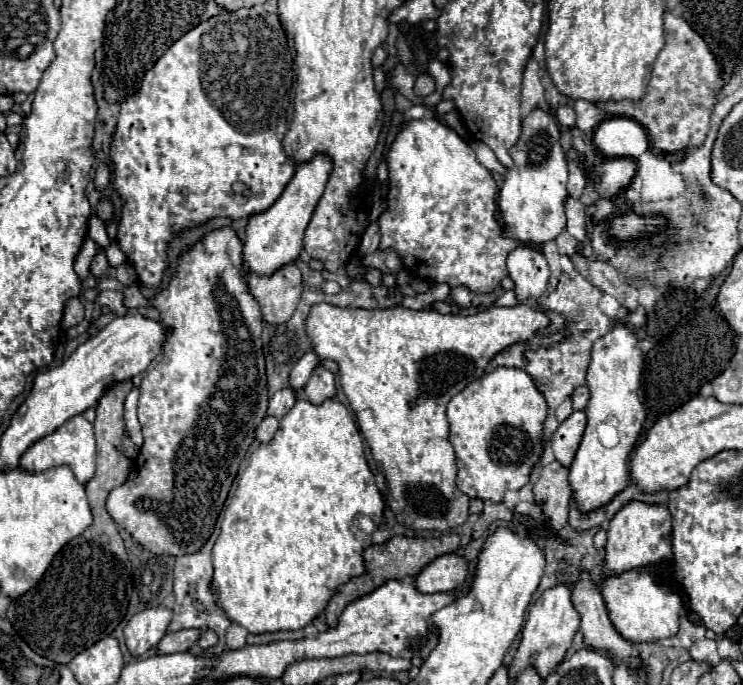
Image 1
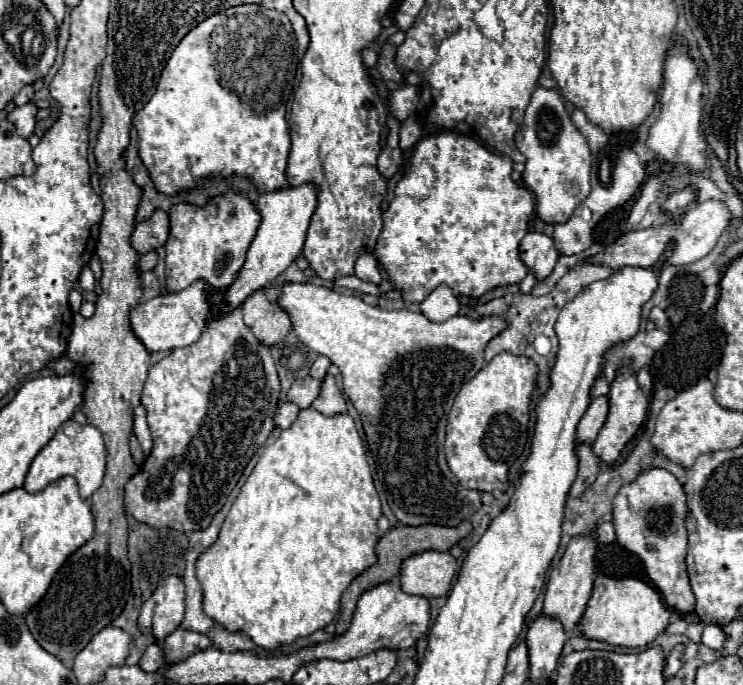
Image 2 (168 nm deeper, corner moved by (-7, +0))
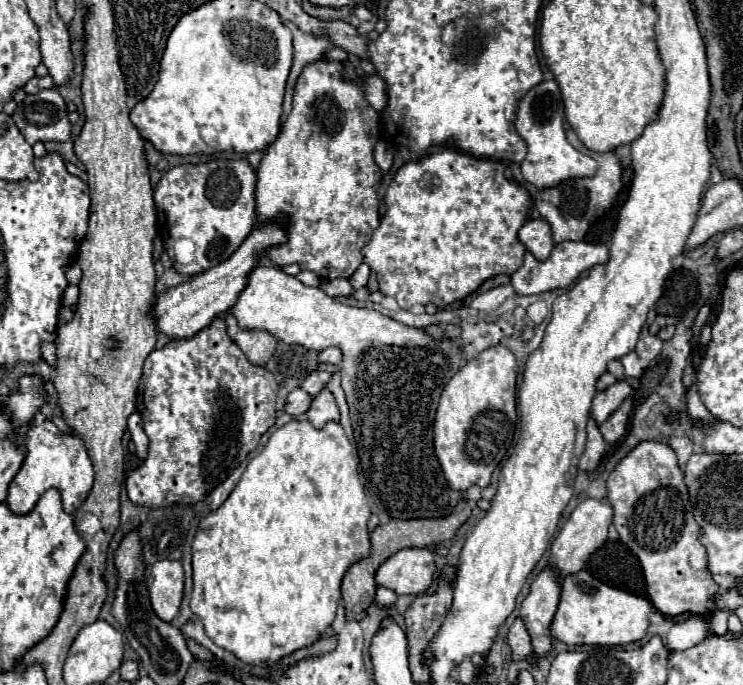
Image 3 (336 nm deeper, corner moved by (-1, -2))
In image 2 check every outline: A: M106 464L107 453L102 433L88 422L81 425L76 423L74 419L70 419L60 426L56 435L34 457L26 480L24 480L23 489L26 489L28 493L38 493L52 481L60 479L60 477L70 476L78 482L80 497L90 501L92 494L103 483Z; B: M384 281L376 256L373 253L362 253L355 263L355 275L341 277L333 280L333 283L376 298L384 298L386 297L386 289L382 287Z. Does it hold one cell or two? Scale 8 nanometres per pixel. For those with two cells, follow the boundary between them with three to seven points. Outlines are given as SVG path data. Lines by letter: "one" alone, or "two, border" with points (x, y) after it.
A: one
B: two, border (354, 275), (362, 280), (381, 286)

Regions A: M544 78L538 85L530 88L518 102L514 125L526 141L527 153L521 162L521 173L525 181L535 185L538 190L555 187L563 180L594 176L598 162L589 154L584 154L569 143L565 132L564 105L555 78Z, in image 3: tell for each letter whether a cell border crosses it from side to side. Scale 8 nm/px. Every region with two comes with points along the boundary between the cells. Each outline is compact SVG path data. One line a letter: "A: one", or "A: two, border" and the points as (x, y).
A: one

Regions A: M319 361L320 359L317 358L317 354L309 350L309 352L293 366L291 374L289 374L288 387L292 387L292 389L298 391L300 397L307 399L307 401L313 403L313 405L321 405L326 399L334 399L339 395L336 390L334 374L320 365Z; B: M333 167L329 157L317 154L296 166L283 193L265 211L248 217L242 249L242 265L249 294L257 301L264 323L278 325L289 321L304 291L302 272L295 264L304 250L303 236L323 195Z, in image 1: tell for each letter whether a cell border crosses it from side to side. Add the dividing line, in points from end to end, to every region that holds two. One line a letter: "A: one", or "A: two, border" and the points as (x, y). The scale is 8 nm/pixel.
A: two, border (319, 365), (311, 373), (300, 394)
B: two, border (294, 262), (281, 266), (270, 275), (261, 275), (255, 272), (246, 273)

